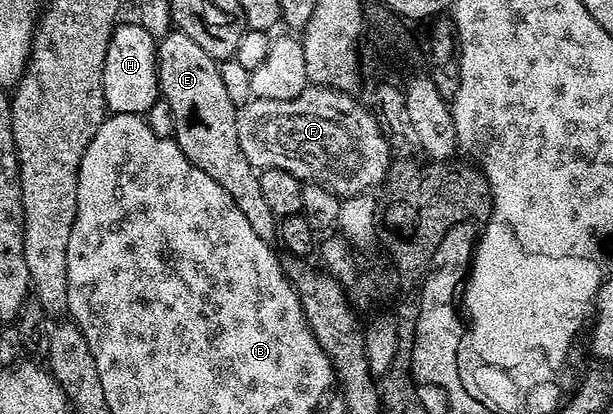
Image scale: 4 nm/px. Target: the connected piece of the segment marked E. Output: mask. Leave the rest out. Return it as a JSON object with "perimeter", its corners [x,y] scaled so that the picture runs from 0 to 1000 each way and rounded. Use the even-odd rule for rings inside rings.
{"perimeter":[[[290,70],[274,75],[258,97],[256,130],[259,135],[259,227],[276,249],[276,263],[281,266],[279,312],[285,348],[292,353],[295,370],[302,370],[302,379],[308,379],[315,399],[321,399],[321,408],[328,408],[328,418],[347,428],[347,437],[354,437],[354,447],[361,447],[367,466],[380,476],[387,505],[400,514],[400,534],[406,534],[406,546],[413,553],[413,563],[419,563],[419,572],[437,582],[447,580],[452,568],[452,524],[445,505],[439,505],[439,493],[432,488],[432,476],[426,466],[423,413],[406,389],[406,379],[393,370],[393,341],[387,341],[390,273],[380,244],[374,244],[370,217],[361,196],[357,152],[347,138],[341,138],[341,128],[334,128],[334,118],[321,109],[321,99],[302,89],[302,80],[295,80]]]}

